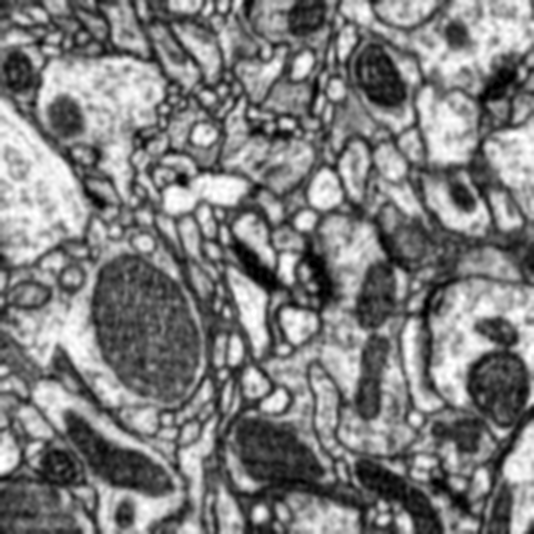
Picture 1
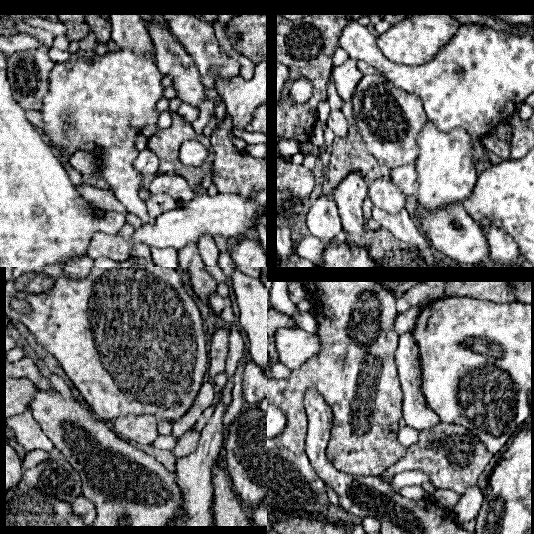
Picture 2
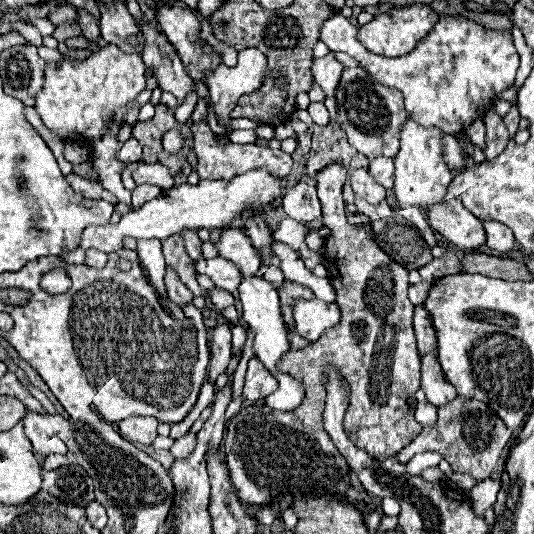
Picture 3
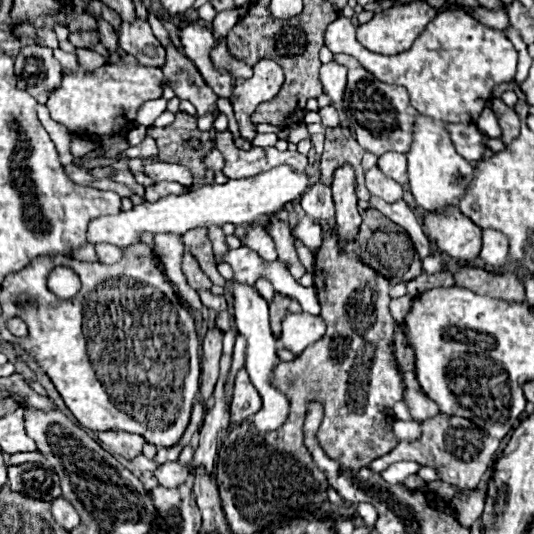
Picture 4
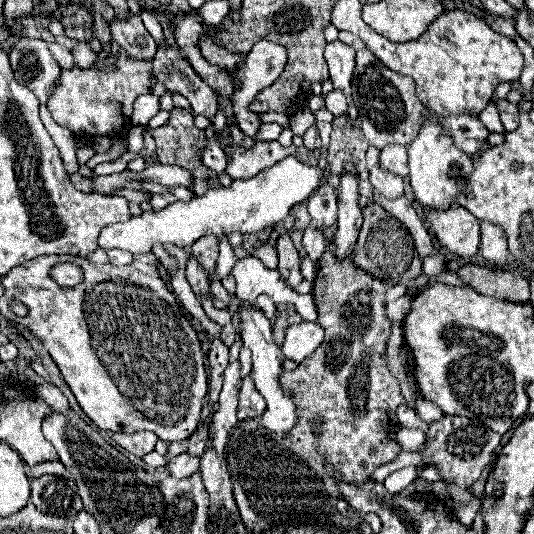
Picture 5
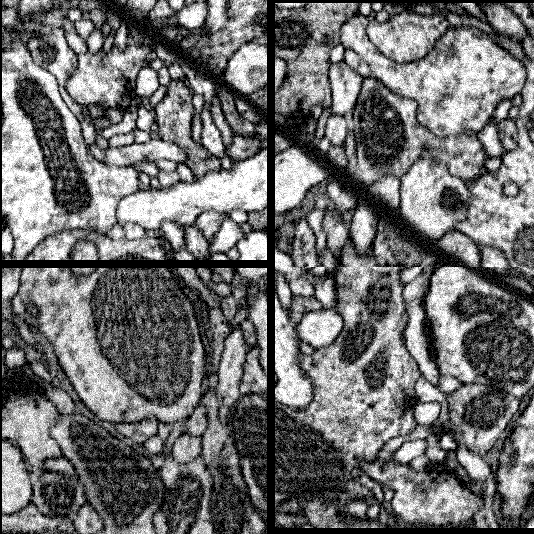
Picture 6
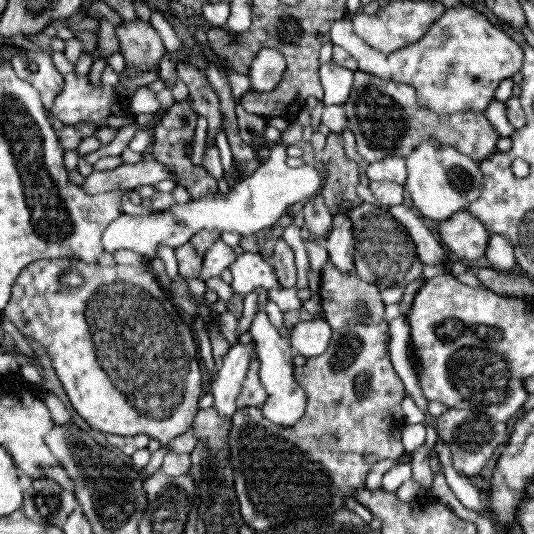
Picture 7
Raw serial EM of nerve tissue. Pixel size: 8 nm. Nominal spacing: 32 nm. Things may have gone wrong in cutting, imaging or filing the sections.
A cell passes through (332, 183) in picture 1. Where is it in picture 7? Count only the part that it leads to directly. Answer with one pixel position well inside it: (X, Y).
(318, 220)

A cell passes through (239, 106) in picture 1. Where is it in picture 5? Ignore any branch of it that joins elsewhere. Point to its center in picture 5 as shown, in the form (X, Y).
(243, 164)

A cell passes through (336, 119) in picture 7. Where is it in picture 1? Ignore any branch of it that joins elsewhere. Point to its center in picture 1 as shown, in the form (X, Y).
(337, 92)

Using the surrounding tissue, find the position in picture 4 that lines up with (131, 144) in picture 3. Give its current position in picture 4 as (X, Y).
(147, 144)

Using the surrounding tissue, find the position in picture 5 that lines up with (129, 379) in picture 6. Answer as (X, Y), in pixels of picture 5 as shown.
(128, 393)

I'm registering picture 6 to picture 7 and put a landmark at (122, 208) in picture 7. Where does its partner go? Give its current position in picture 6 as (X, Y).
(135, 184)

